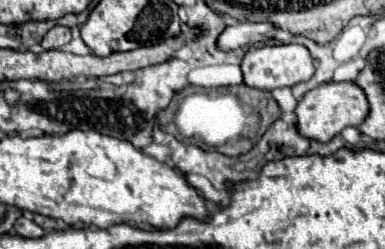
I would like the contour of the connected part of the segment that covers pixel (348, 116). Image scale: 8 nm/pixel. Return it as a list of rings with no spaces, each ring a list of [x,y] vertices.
[[[352,81],[324,83],[324,85],[318,85],[316,89],[308,91],[298,101],[296,115],[298,115],[298,131],[304,137],[318,139],[318,141],[330,141],[342,129],[362,125],[364,117],[368,117],[368,99],[364,97],[364,91]]]

